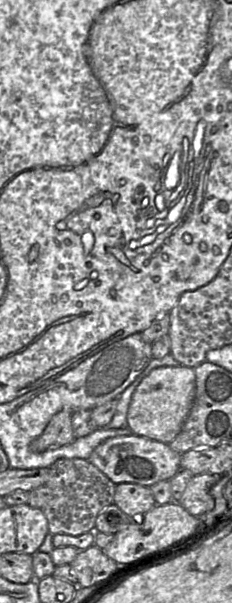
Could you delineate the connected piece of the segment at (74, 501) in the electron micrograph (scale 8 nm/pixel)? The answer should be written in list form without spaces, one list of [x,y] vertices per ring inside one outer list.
[[[61,459],[49,467],[49,480],[45,483],[51,490],[51,500],[43,511],[53,535],[73,536],[95,531],[97,516],[114,503],[116,484],[113,483],[88,459]]]

